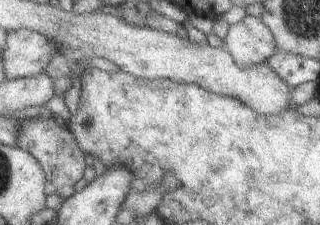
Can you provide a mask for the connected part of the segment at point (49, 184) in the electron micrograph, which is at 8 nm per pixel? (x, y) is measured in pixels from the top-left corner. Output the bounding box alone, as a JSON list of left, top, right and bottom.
[17,115,86,199]

